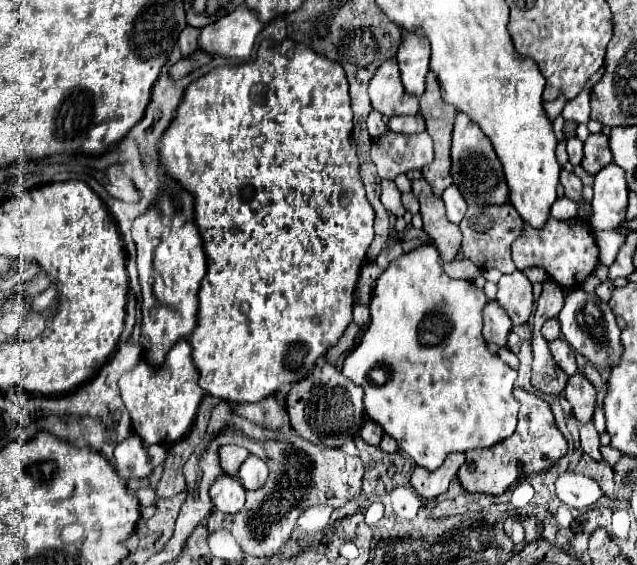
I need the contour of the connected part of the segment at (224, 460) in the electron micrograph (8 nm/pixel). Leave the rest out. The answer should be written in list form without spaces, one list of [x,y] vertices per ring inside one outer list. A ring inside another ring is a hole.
[[[221,446],[219,456],[221,456],[221,466],[223,466],[225,474],[237,476],[241,464],[249,458],[249,452],[241,446]]]

